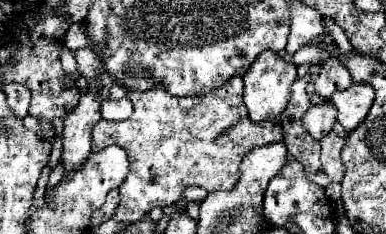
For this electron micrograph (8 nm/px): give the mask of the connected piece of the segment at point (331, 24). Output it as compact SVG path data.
M323 18L325 20L325 26L327 26L327 30L329 30L329 34L331 34L331 38L335 40L335 44L345 52L345 54L349 54L351 50L353 50L353 46L349 44L349 40L345 38L345 32L343 32L343 28L341 26L337 26L335 24L335 20L333 18Z

